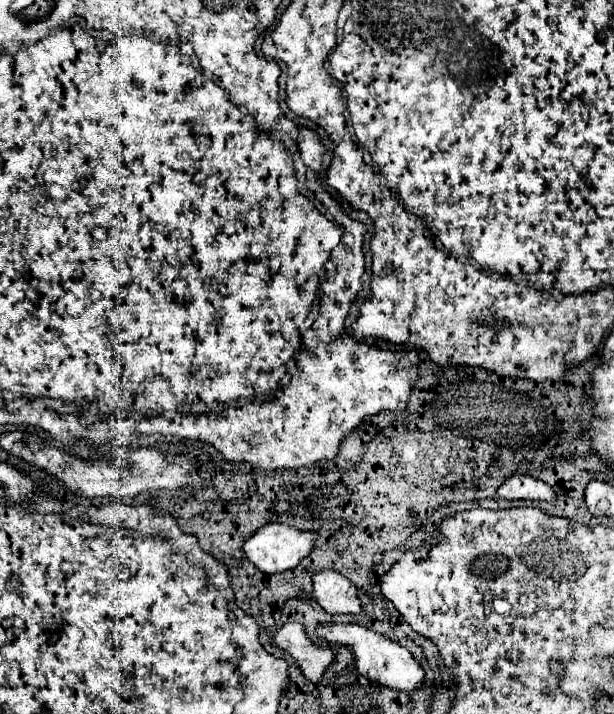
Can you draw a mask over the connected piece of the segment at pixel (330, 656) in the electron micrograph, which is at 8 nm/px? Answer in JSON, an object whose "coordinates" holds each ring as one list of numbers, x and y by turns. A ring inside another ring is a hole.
{"coordinates":[[300,622,284,624,284,628,274,634,274,644,288,652,296,660,304,676,312,682,318,682,326,668,334,662,334,650,314,644]]}

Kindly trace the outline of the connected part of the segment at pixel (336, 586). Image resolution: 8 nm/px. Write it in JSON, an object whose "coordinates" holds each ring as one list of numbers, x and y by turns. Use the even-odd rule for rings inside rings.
{"coordinates":[[334,570,314,574,314,598,328,614,360,614,362,604,356,586]]}

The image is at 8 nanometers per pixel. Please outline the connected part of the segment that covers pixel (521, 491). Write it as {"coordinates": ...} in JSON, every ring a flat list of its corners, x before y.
{"coordinates":[[520,474,508,478,498,488,498,496,504,500,546,500,550,504,556,504,556,492,548,484]]}

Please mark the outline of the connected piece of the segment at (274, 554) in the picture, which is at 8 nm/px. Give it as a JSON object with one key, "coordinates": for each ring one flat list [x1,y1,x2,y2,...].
{"coordinates":[[266,524,262,526,252,538,244,542,244,554,246,558,256,564,264,574,276,574,284,570,296,568,304,556,310,556,310,552,316,548,316,532,314,530,298,530,288,524]]}

